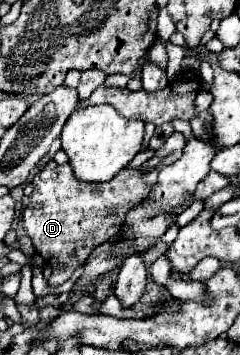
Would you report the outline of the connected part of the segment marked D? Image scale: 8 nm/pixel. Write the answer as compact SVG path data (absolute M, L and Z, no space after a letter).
M182 151L168 153L168 157L148 173L140 173L140 169L124 169L106 183L80 181L76 179L68 163L58 165L54 161L48 161L24 187L24 193L30 197L30 205L22 215L24 229L32 239L34 249L52 267L52 277L48 279L48 283L56 287L68 281L72 273L86 263L88 255L98 245L110 241L122 227L130 207L134 207L134 203L142 203L142 199L150 195L150 187L154 187L158 171L178 161L180 155Z

